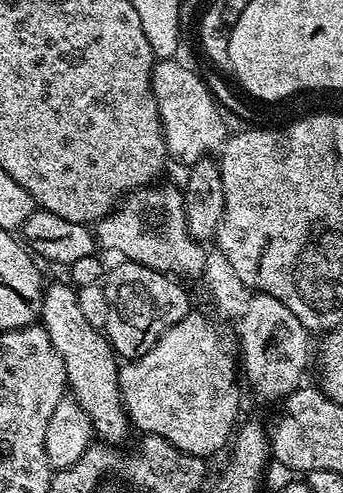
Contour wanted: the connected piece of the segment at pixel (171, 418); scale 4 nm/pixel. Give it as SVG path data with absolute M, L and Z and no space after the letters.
M196 310L189 311L186 318L182 318L182 322L178 322L174 326L170 326L170 330L163 332L158 338L158 342L150 350L146 350L146 354L142 354L136 360L130 360L119 365L120 370L120 398L124 402L124 410L128 414L129 421L133 425L136 424L141 429L141 433L149 436L161 436L166 442L170 442L178 450L188 452L191 456L202 456L211 458L215 452L225 451L226 445L233 439L234 429L237 427L240 416L240 388L236 385L236 376L238 380L238 364L232 361L232 356L228 353L228 348L224 345L224 340L220 337L220 332L216 329L216 324L208 316Z

